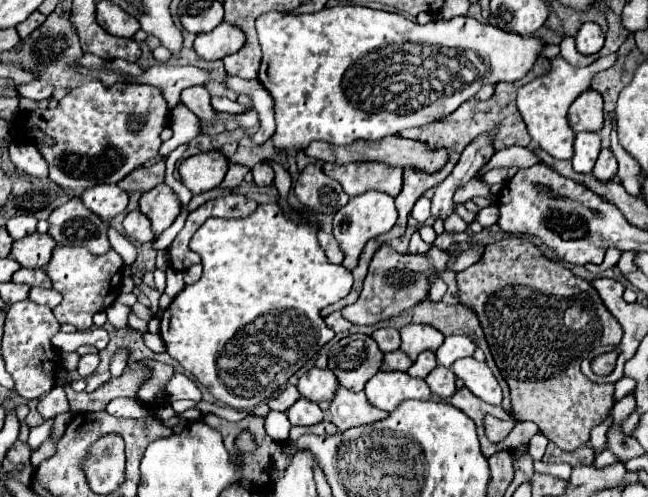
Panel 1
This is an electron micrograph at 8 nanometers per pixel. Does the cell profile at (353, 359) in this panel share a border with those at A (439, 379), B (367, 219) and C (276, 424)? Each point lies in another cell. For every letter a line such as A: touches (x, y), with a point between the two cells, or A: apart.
A: apart
B: apart
C: apart

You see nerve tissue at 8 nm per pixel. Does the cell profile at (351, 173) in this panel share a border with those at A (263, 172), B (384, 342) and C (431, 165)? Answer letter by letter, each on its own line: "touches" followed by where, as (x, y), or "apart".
A: apart
B: apart
C: touches (363, 161)

